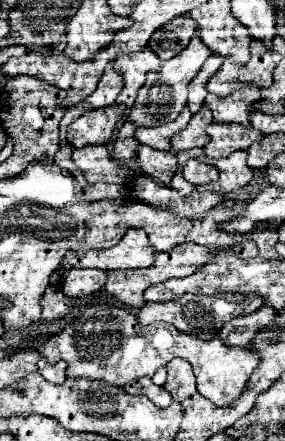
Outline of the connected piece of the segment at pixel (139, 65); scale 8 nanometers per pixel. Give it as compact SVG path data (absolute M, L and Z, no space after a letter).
M147 47L139 53L129 53L129 55L119 55L119 59L113 61L115 71L123 77L122 91L116 99L117 105L133 107L137 93L145 83L145 75L149 71L159 71L161 69L161 59L147 51Z

